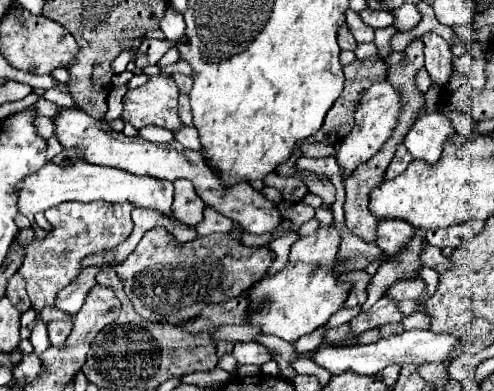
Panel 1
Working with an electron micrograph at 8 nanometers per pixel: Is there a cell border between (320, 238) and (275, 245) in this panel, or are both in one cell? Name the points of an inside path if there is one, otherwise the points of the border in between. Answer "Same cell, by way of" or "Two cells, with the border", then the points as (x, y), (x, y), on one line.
Two cells, with the border (289, 261), (290, 248), (292, 247), (292, 244), (294, 244), (294, 242), (296, 242), (296, 240), (300, 237)

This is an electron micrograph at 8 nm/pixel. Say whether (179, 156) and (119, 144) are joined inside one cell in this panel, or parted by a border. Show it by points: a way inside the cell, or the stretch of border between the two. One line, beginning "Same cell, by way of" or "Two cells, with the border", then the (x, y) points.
Same cell, by way of (166, 163)

